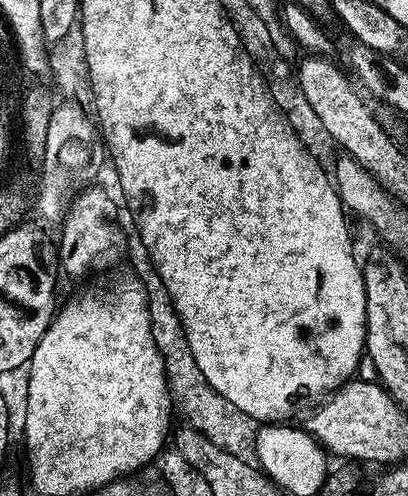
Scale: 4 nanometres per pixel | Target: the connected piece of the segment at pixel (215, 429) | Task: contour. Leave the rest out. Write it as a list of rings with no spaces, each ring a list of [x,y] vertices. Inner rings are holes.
[[[139,253],[135,259],[135,271],[138,282],[141,284],[144,294],[147,296],[147,312],[149,313],[149,325],[153,335],[153,345],[157,347],[157,353],[161,355],[161,361],[165,367],[167,378],[167,392],[171,394],[171,402],[174,410],[184,415],[186,426],[194,427],[196,431],[205,436],[213,445],[221,449],[242,456],[243,450],[252,446],[256,428],[253,420],[241,409],[237,409],[225,397],[221,397],[205,381],[201,369],[197,369],[197,361],[193,361],[193,353],[189,349],[189,341],[183,332],[183,326],[179,315],[175,312],[173,301],[156,273],[155,266],[146,254]]]

